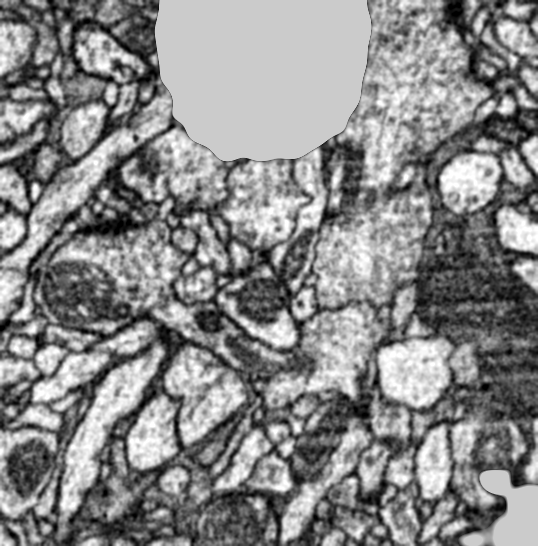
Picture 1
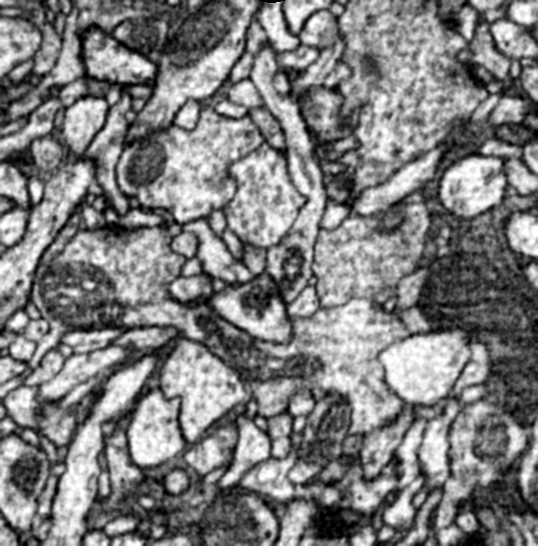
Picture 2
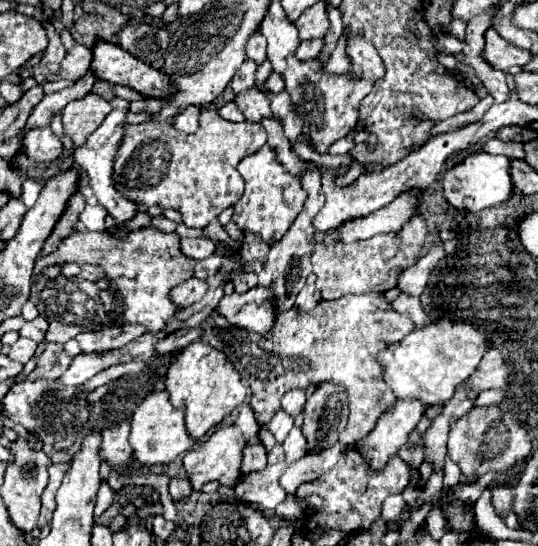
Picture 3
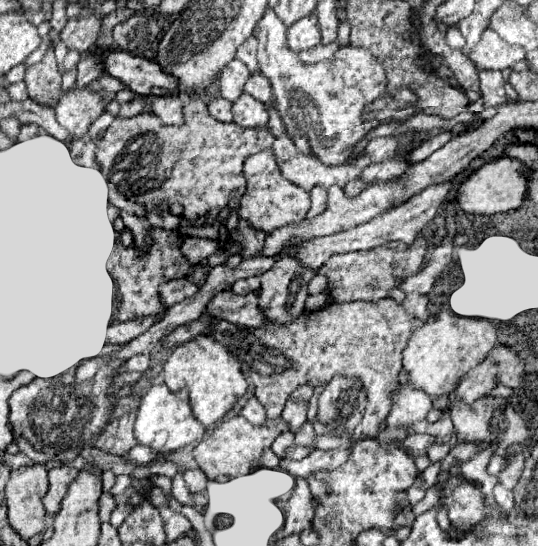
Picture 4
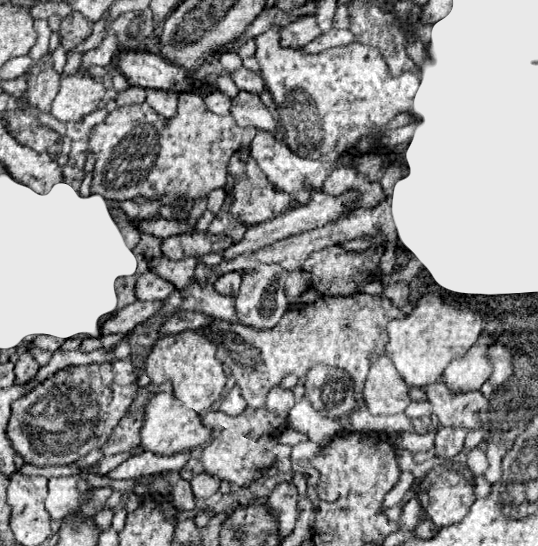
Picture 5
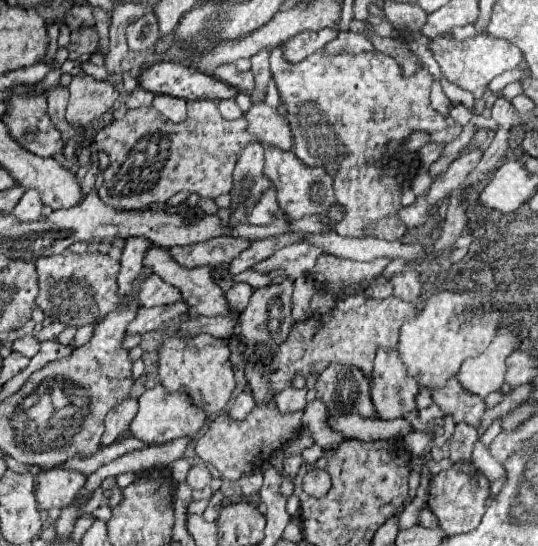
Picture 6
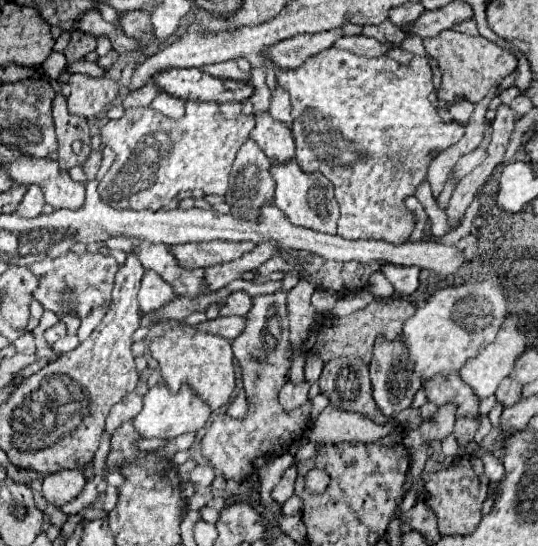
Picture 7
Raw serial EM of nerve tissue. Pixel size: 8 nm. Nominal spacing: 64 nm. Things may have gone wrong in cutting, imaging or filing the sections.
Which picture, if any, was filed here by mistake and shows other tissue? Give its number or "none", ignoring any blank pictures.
none

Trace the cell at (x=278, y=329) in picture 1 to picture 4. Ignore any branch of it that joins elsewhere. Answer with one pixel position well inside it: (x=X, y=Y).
(x=244, y=311)

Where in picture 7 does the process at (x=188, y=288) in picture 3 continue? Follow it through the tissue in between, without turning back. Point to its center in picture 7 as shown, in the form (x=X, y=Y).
(x=154, y=292)

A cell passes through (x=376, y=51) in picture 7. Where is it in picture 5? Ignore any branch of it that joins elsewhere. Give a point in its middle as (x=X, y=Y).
(x=337, y=37)

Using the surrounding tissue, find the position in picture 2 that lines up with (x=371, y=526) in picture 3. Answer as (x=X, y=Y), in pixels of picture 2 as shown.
(x=372, y=520)

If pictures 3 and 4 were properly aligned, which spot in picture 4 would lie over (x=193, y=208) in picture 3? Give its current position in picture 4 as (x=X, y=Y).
(x=194, y=207)

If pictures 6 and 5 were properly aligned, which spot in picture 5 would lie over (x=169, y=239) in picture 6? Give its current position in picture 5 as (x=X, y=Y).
(x=158, y=233)

